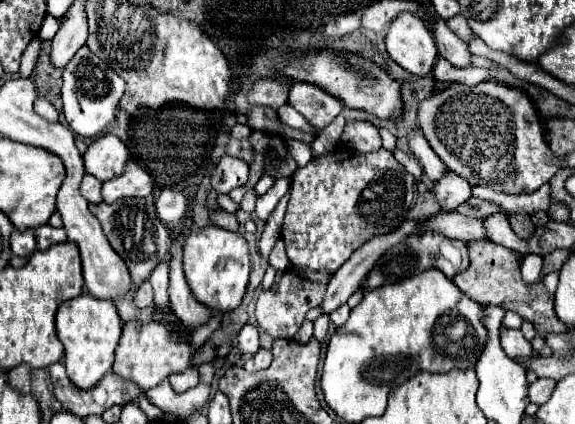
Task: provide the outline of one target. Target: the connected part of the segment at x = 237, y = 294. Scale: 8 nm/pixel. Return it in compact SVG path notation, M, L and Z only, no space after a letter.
M217 226L201 228L185 240L183 246L183 272L187 278L187 284L191 288L191 294L209 310L219 310L219 312L231 312L239 308L247 282L249 282L249 272L251 272L251 260L249 260L249 250L247 242L233 232L227 232Z

